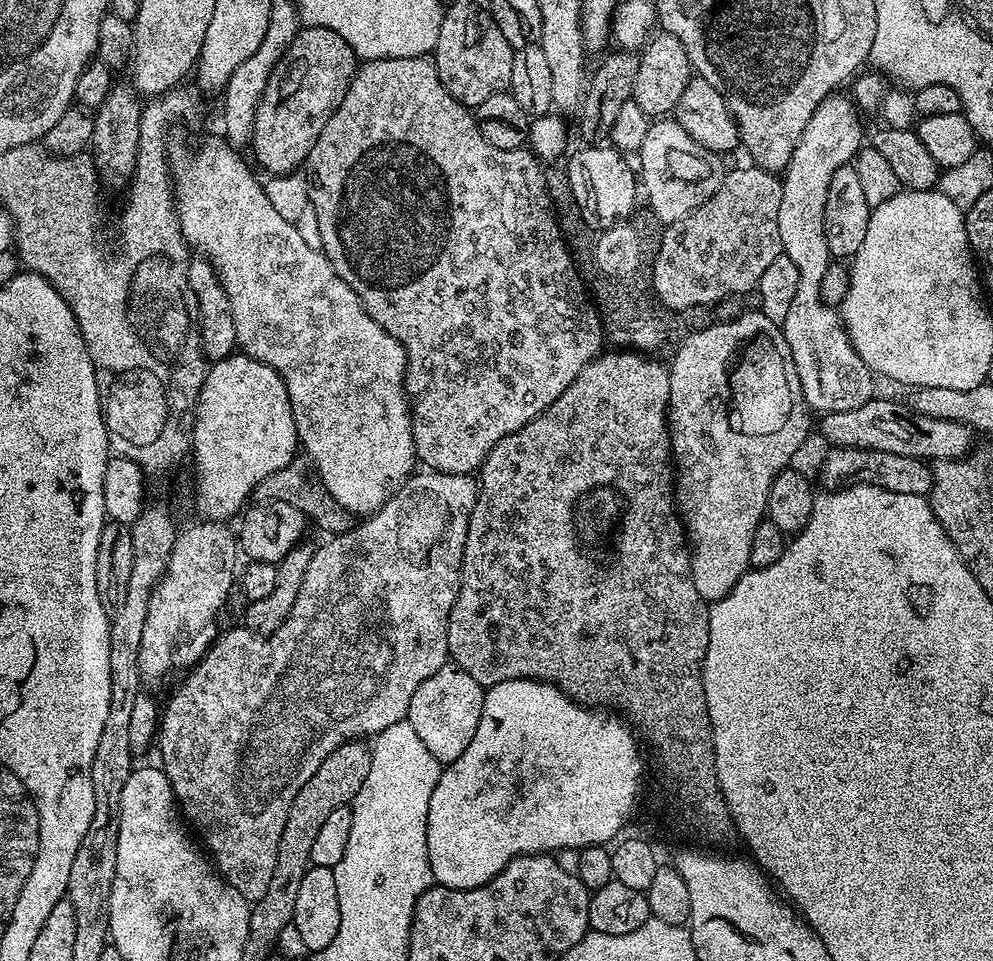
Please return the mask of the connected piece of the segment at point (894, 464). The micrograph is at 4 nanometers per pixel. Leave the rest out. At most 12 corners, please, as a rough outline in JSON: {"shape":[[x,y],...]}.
{"shape":[[829,447],[824,486],[932,491],[932,468],[882,450]]}

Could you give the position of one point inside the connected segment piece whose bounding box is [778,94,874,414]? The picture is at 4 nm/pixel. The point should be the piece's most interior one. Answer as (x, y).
(833, 378)

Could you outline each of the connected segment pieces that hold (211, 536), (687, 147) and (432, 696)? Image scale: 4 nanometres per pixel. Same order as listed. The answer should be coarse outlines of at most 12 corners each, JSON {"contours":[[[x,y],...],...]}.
{"contours":[[[177,531],[152,591],[141,681],[212,647],[234,588],[234,532]],[[649,123],[638,180],[665,226],[720,189],[721,157]],[[453,664],[415,690],[407,720],[441,764],[456,761],[485,689]]]}

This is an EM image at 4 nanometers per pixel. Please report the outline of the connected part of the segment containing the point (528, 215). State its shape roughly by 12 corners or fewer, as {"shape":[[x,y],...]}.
{"shape":[[435,59],[306,161],[324,257],[475,473],[600,355],[541,161]]}

